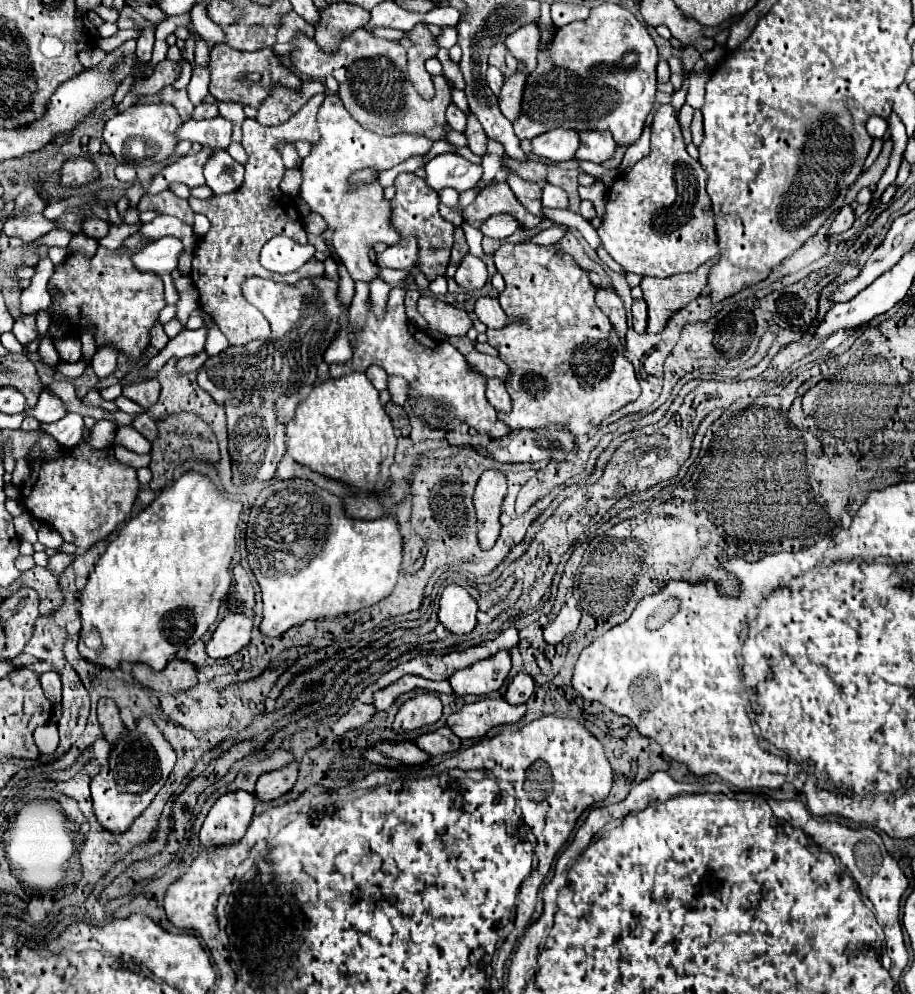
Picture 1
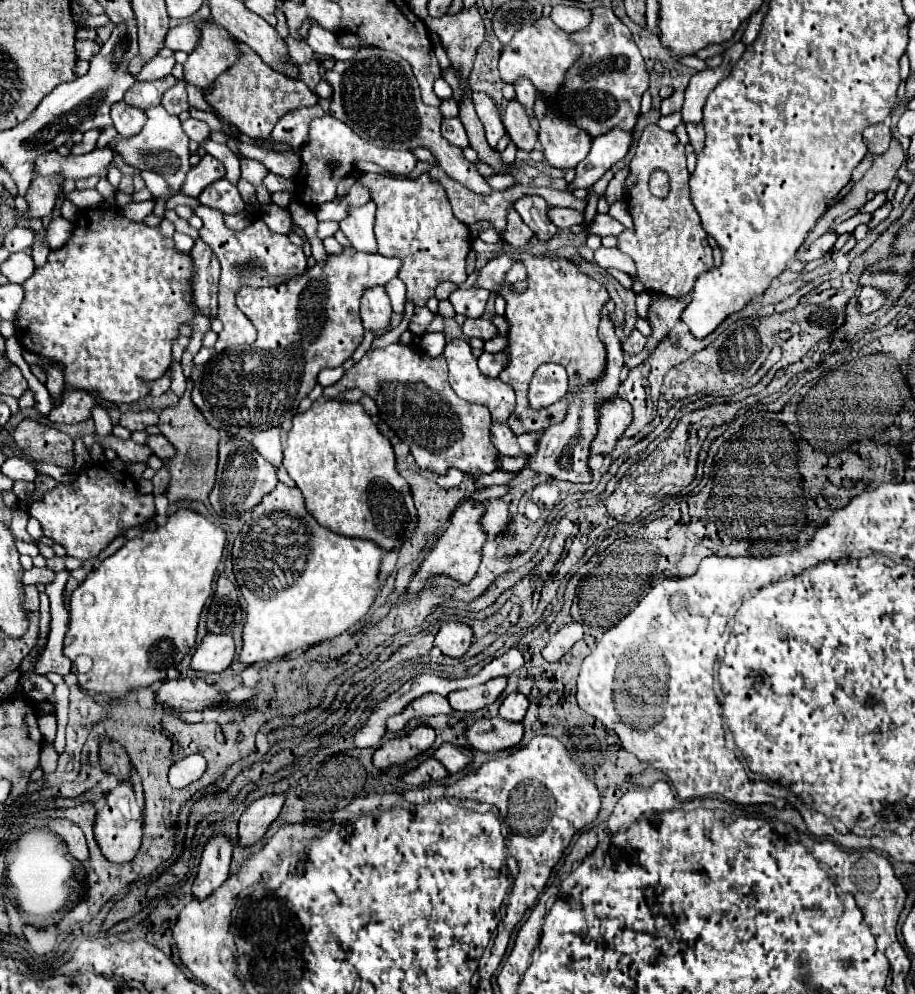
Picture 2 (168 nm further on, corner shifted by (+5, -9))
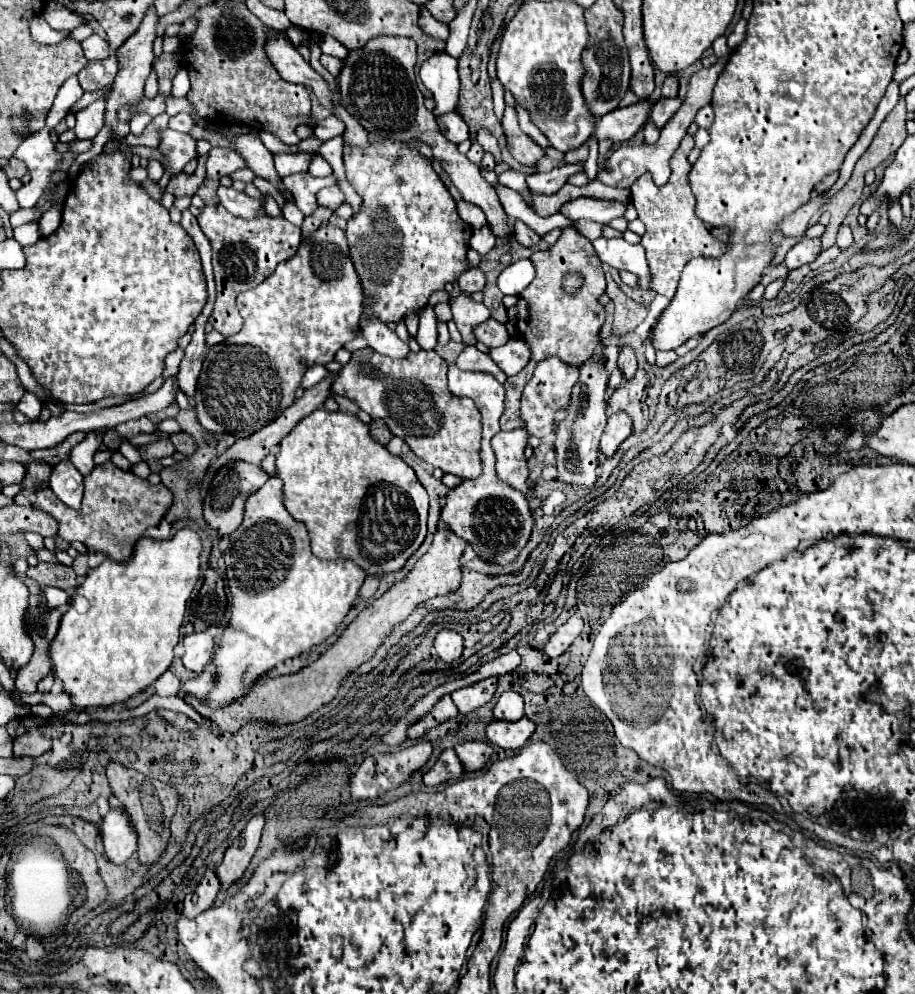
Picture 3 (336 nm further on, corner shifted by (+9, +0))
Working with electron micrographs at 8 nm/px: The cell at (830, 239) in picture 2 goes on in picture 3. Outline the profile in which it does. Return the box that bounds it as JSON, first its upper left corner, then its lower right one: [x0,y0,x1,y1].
[784,238,822,270]

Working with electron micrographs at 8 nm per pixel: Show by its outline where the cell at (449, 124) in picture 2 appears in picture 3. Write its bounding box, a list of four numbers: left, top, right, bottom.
[436,112,470,144]

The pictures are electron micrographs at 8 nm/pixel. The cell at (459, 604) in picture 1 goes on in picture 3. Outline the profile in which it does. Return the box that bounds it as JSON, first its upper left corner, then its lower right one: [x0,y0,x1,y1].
[434,626,464,662]

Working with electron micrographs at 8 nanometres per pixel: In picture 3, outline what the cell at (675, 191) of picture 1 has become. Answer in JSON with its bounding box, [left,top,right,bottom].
[630,136,726,298]

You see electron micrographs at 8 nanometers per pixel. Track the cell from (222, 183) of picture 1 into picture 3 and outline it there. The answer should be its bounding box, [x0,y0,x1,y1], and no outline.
[218,186,262,218]

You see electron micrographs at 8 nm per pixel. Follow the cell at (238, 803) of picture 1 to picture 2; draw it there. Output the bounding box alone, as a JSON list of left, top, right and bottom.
[192,835,232,901]

